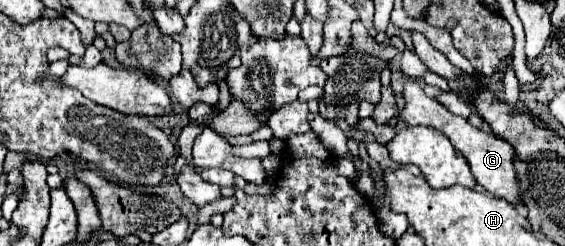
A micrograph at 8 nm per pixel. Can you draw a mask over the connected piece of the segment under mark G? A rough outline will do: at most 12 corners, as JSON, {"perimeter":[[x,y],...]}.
{"perimeter":[[405,82],[399,120],[443,132],[477,184],[521,202],[513,146]]}

